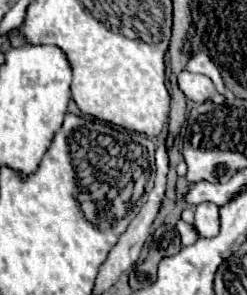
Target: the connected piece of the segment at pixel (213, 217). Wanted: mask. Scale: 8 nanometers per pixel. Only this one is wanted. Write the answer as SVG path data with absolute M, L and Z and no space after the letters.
M200 203L196 207L194 227L196 227L200 237L214 237L220 231L218 205L214 205L214 203Z

